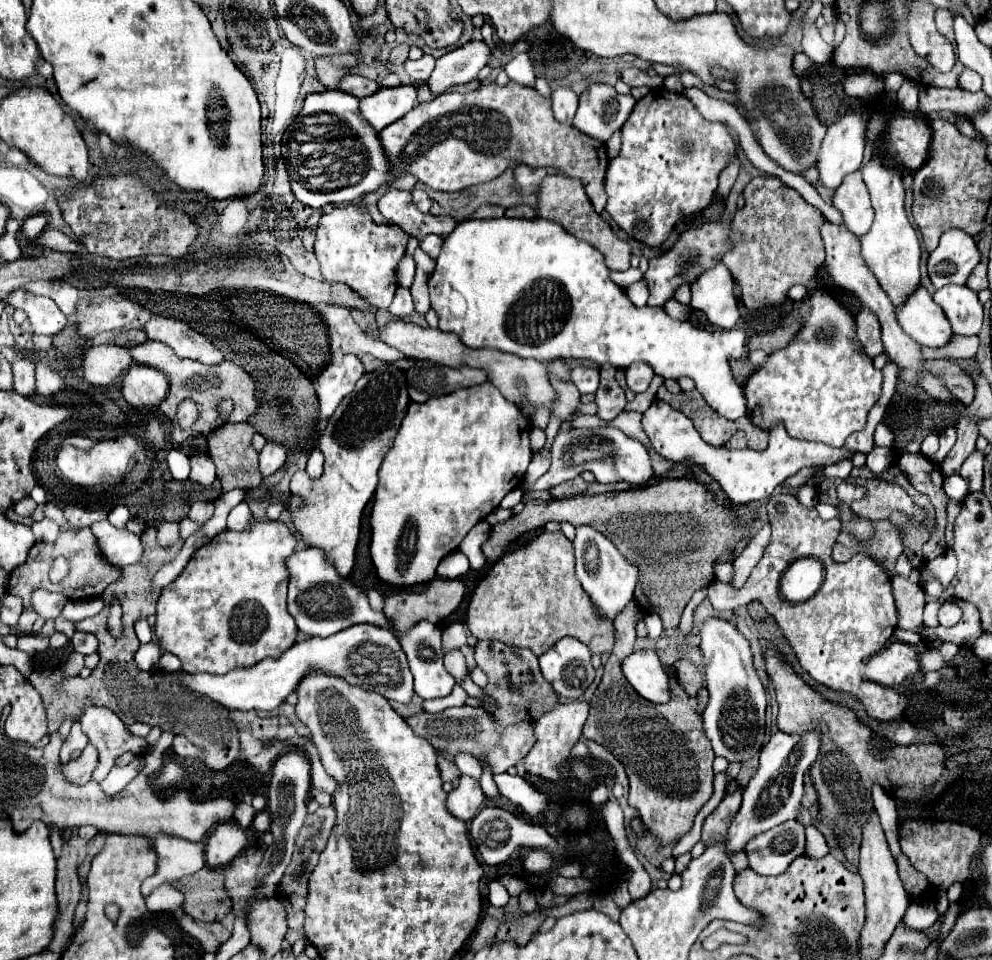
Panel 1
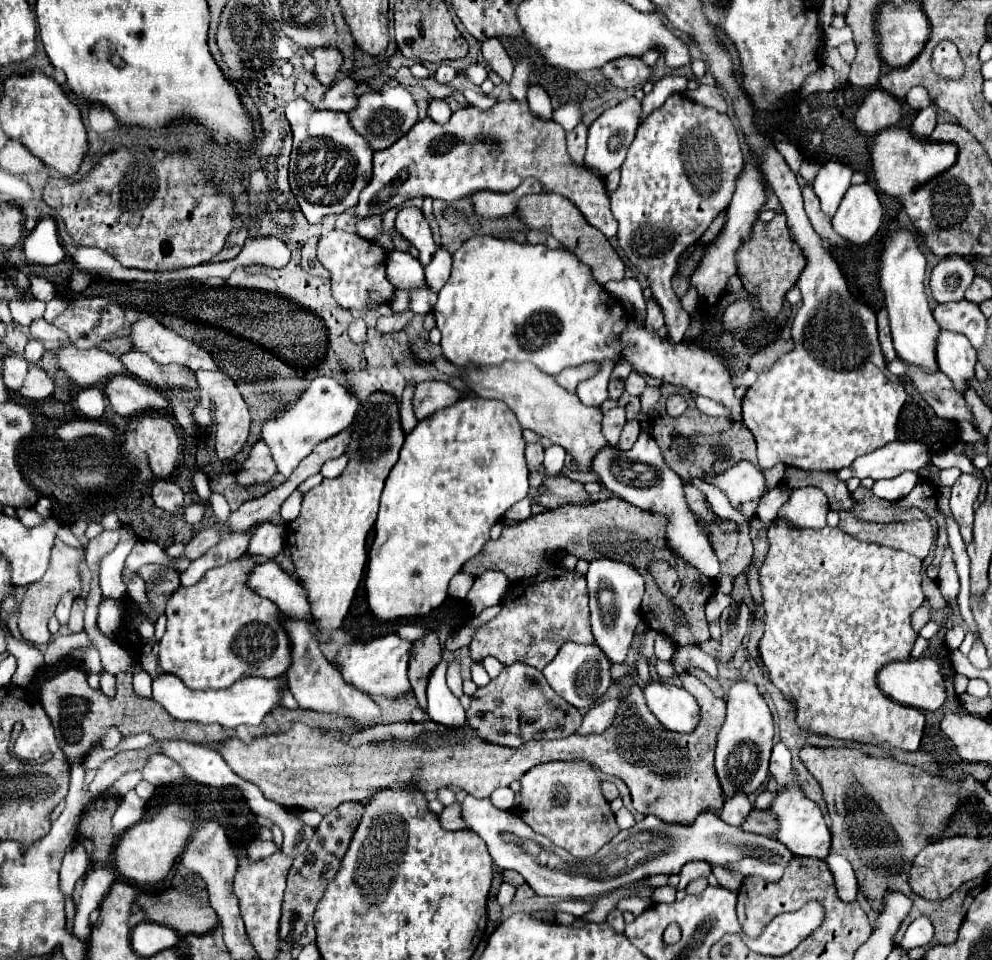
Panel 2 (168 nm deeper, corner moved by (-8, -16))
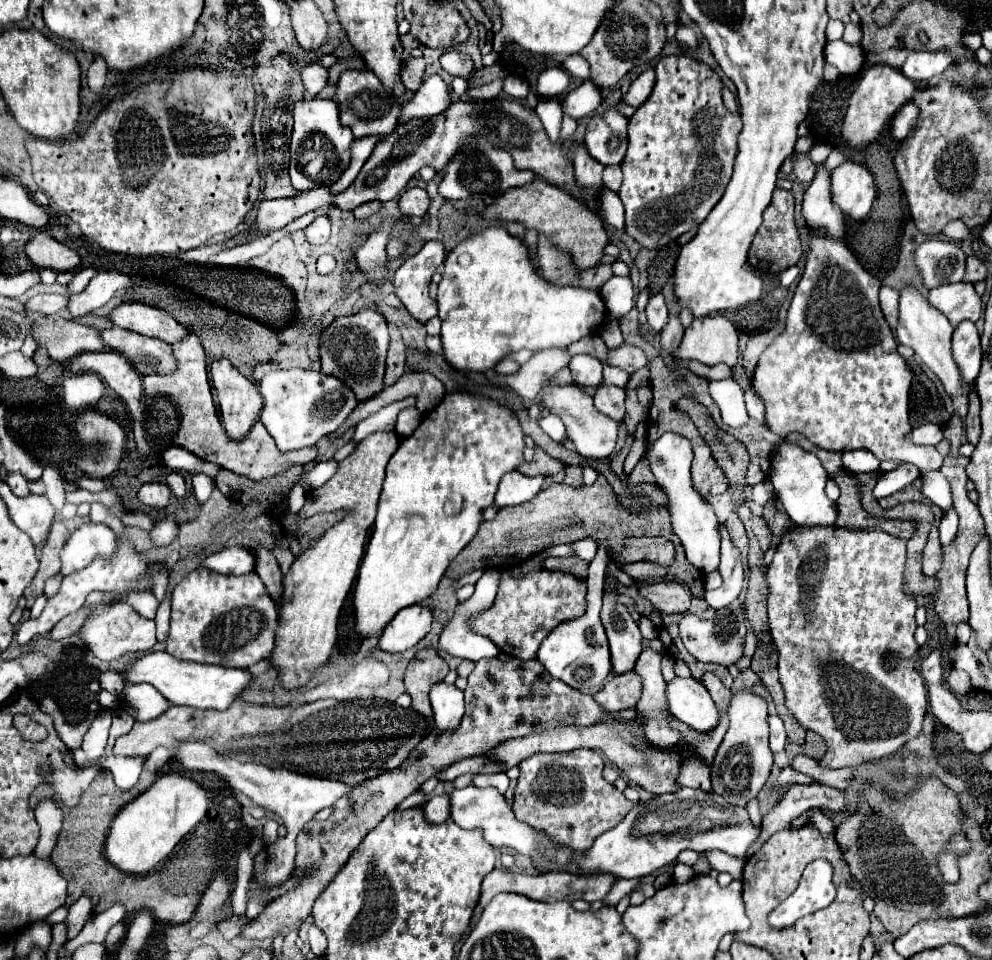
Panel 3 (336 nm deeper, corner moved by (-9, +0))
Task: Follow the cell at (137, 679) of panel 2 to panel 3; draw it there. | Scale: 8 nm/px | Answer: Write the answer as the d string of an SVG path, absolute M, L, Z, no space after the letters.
M126 684L120 698L124 698L126 702L122 706L140 722L156 720L158 716L162 716L162 712L170 708L170 702L166 702L166 698L162 698L150 684Z

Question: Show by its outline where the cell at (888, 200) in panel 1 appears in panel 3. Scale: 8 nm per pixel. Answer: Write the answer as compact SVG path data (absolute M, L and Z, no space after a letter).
M904 288L900 292L900 320L898 320L898 328L896 328L896 336L900 344L906 344L910 348L914 348L914 352L922 358L922 362L940 378L940 382L944 384L948 396L952 398L952 404L956 410L964 410L964 414L968 412L968 404L970 404L970 392L974 390L974 382L966 384L958 372L958 366L954 364L952 358L952 324L946 320L946 316L942 316L942 312L938 312L936 308L932 308L924 296L920 296L920 292L916 288Z

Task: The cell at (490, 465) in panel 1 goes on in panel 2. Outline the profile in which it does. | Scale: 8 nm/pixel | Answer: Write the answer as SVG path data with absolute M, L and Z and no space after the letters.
M467 396L467 398L461 398L457 404L441 408L433 416L429 416L425 420L419 420L417 426L407 434L407 440L401 448L401 456L399 456L397 464L393 466L393 472L389 474L389 478L385 482L383 496L381 496L381 508L379 508L379 516L377 516L377 522L375 522L375 542L373 542L371 552L369 552L369 566L367 566L367 580L365 580L367 602L369 602L369 608L371 608L373 616L377 620L423 616L423 614L429 614L433 608L441 606L441 602L447 598L447 586L449 586L449 580L453 578L453 574L457 574L469 558L473 558L481 552L483 544L489 540L491 526L501 522L505 512L515 502L519 502L527 496L527 490L529 490L527 476L529 476L529 468L527 468L527 462L525 462L523 430L517 424L515 414L509 410L509 406L505 402L485 400L485 398L479 398L479 396Z

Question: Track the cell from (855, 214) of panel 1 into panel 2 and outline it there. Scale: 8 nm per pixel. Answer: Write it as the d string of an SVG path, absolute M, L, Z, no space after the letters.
M871 184L851 186L833 216L833 230L857 246L865 246L879 232L883 208Z

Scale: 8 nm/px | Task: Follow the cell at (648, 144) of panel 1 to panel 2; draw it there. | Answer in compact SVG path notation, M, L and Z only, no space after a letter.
M673 94L667 102L651 112L637 128L637 136L627 150L627 158L621 166L621 184L611 194L611 212L619 222L617 238L625 256L651 280L653 298L665 312L665 324L669 328L667 338L681 342L693 320L683 310L679 298L671 288L671 276L677 272L679 256L695 244L709 224L725 210L737 188L737 178L743 172L743 154L733 122L727 114L699 106L683 94Z

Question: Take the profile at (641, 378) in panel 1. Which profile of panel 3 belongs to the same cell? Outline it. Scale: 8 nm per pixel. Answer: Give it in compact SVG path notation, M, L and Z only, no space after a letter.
M624 342L622 346L608 350L606 364L618 366L618 368L622 368L622 370L626 370L626 372L632 374L632 372L636 372L638 368L648 366L648 358L646 358L646 354L644 354L642 348Z

